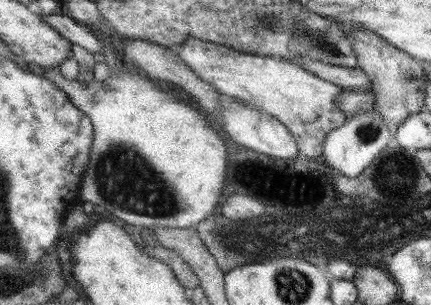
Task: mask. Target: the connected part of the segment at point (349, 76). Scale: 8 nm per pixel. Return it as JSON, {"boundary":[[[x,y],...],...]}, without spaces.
{"boundary":[[[305,61],[299,66],[311,72],[312,75],[319,76],[321,80],[340,85],[344,90],[346,88],[368,88],[371,91],[371,83],[367,75],[358,67],[338,67],[321,61]]]}

